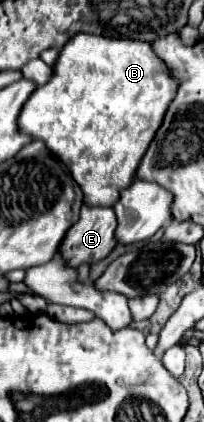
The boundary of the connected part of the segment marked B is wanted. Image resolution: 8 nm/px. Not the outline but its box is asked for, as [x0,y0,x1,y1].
[19,32,179,206]

